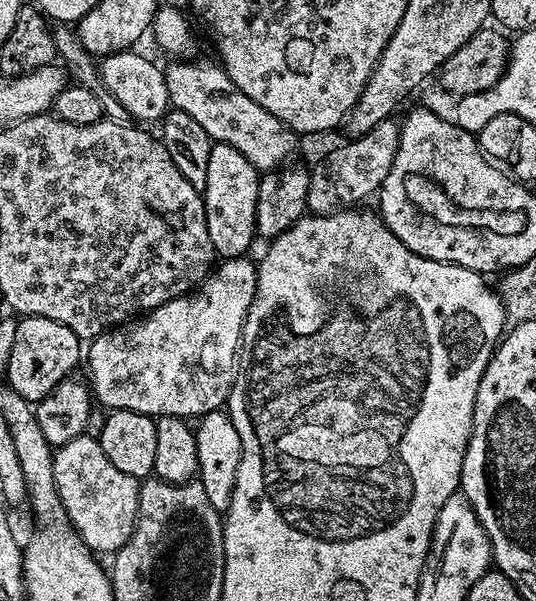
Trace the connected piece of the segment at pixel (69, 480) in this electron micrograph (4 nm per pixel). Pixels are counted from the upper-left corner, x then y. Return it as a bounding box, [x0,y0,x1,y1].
[54,434,138,554]

